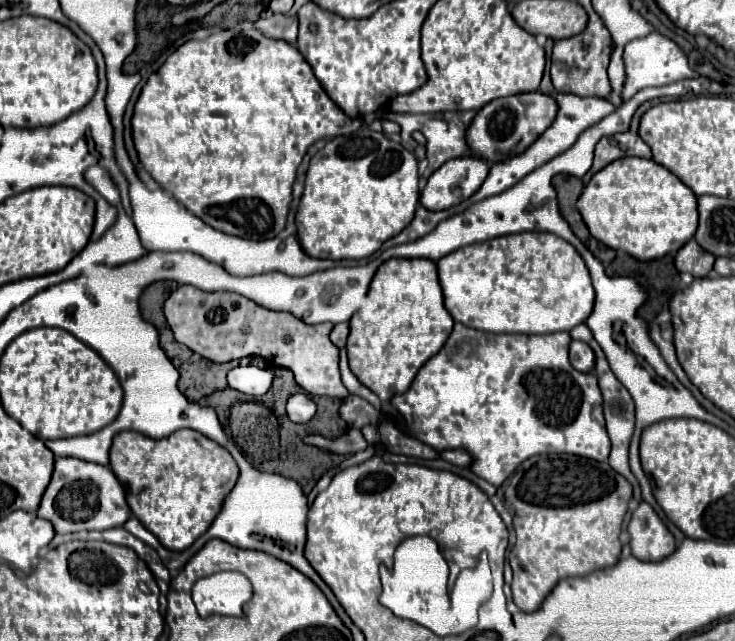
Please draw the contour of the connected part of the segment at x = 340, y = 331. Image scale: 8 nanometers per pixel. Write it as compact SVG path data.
M341 322L341 324L337 324L337 326L331 330L331 342L333 342L337 348L345 348L347 336L349 336L349 324L347 324L347 322Z

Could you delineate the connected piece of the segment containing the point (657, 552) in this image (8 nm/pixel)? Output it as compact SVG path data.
M641 502L637 510L633 510L627 532L631 538L631 552L639 560L663 560L675 550L675 540L671 532L665 528L661 518L647 502Z

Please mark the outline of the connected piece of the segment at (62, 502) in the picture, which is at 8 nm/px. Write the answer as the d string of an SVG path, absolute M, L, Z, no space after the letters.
M71 456L55 460L51 482L37 510L37 516L47 518L55 526L57 534L69 534L81 530L107 530L123 526L129 514L131 510L125 500L125 490L111 472L111 468Z

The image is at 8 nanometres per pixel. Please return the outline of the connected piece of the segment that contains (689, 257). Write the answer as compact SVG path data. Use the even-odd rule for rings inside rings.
M693 238L675 254L675 268L679 272L689 272L695 278L703 278L711 272L715 262L713 254L707 254Z

